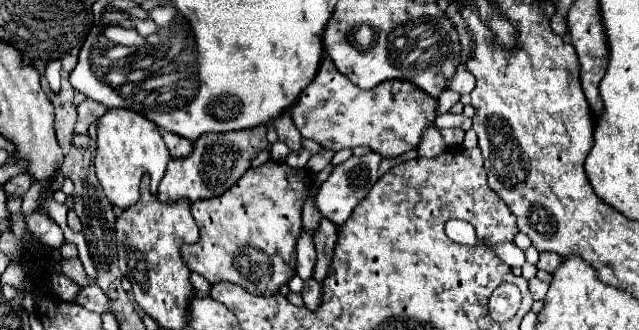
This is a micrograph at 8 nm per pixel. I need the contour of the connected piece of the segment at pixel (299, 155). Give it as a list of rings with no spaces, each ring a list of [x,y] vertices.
[[[302,147],[302,149],[298,149],[298,151],[292,151],[292,153],[288,155],[286,163],[288,163],[290,167],[294,167],[294,169],[302,169],[302,167],[306,167],[306,163],[308,163],[310,157],[312,157],[312,153]]]

